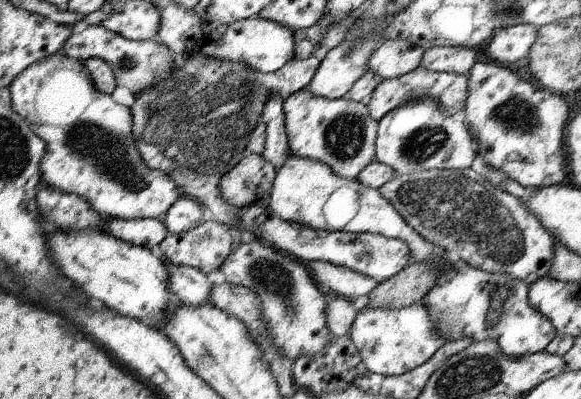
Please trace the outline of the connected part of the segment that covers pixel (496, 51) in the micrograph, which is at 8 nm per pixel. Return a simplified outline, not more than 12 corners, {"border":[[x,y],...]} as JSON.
{"border":[[519,24],[495,33],[481,51],[509,65],[527,57],[537,26]]}

